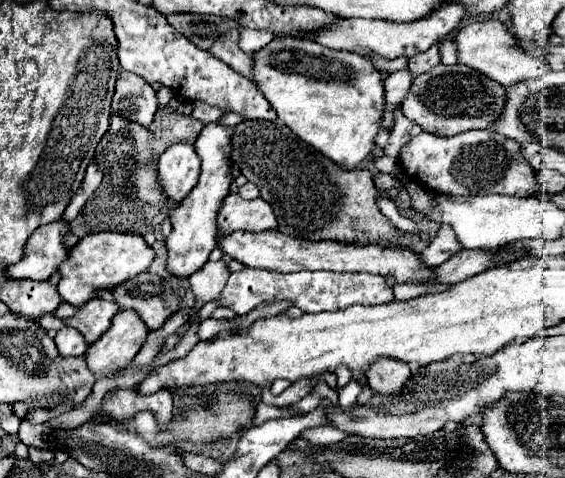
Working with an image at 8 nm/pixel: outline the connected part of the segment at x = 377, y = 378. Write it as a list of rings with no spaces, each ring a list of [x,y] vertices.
[[[375,362],[367,376],[369,388],[379,396],[395,396],[411,378],[411,368],[403,362]]]

